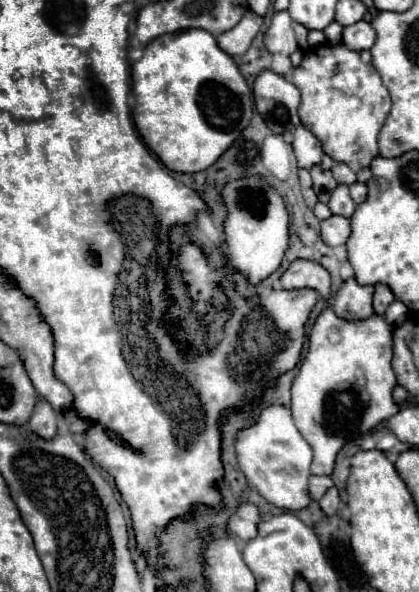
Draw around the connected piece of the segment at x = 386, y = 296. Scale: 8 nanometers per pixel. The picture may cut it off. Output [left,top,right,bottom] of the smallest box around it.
[373,283,395,315]

